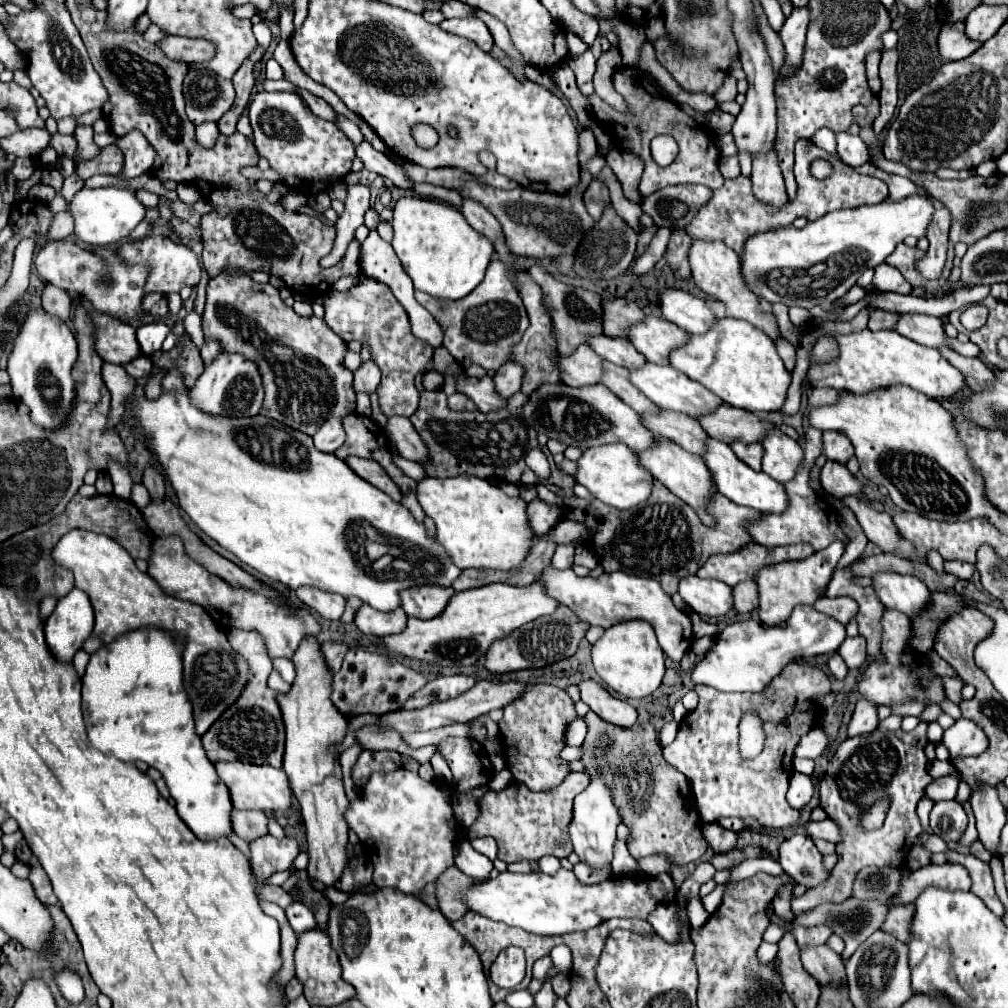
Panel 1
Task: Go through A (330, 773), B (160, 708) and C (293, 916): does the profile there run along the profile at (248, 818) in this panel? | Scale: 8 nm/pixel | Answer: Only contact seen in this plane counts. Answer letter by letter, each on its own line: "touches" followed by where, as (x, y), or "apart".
A: apart
B: touches (230, 820)
C: apart

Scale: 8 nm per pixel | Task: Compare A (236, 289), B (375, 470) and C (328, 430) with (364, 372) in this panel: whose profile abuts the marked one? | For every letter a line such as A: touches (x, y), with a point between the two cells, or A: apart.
A: touches (353, 382)
B: apart
C: apart

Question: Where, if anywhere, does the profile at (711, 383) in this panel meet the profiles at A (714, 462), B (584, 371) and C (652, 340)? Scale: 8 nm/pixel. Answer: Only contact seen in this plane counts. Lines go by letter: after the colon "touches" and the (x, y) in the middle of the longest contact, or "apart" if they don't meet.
A: apart
B: apart
C: touches (676, 347)

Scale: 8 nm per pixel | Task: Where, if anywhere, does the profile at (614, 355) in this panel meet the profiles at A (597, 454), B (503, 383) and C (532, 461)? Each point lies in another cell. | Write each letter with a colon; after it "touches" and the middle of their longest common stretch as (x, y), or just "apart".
A: apart
B: apart
C: apart

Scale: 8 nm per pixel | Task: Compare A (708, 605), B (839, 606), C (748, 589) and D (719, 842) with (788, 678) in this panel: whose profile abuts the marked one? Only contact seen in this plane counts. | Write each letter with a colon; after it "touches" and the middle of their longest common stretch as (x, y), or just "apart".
A: apart
B: apart
C: apart
D: touches (709, 822)

